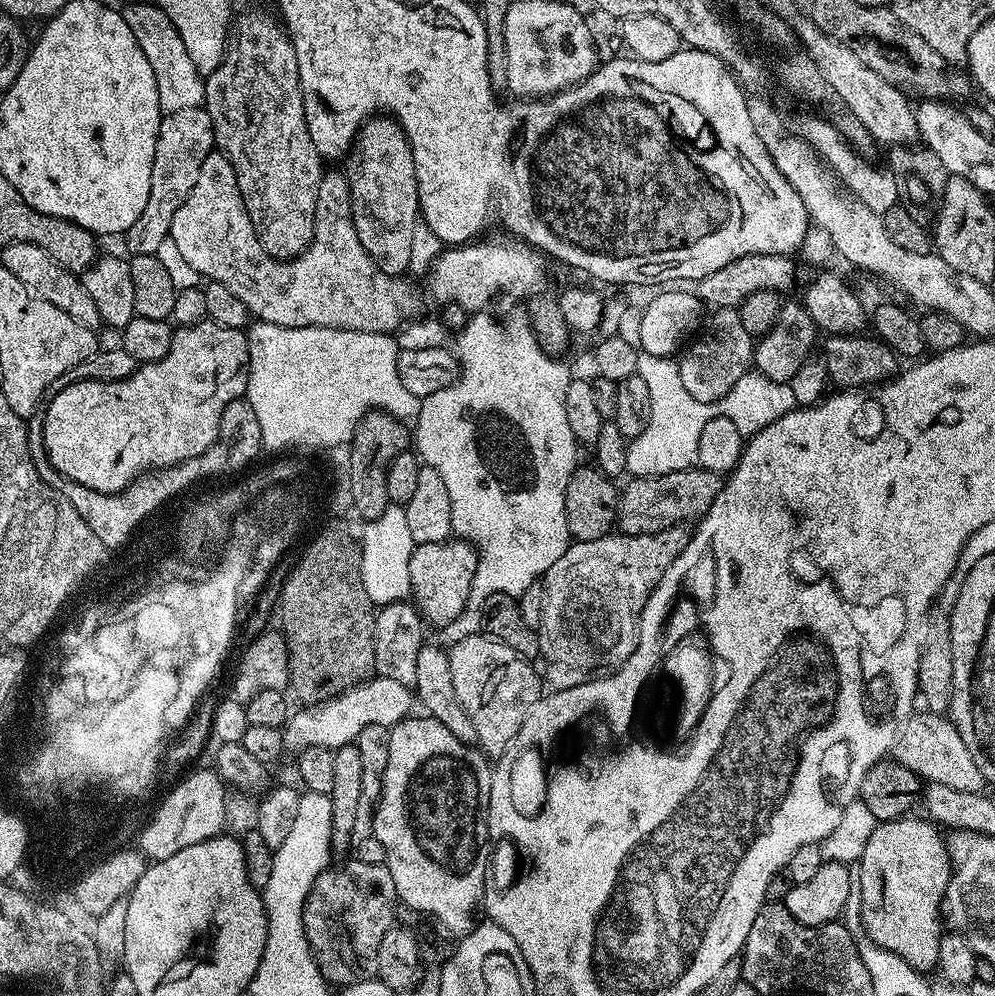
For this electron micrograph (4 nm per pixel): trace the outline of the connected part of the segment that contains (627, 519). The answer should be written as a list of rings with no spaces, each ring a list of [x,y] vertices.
[[[702,467],[687,468],[661,476],[632,476],[625,488],[621,487],[614,509],[614,520],[619,531],[626,536],[649,536],[655,532],[661,532],[667,528],[673,528],[675,524],[699,521],[708,511],[719,494],[722,487],[721,477]]]

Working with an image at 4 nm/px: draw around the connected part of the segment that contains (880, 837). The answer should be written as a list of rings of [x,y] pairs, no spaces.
[[[912,819],[885,820],[877,823],[874,834],[870,834],[870,842],[866,842],[866,850],[862,850],[862,858],[858,862],[858,883],[862,894],[860,922],[862,932],[868,935],[867,939],[871,943],[890,954],[898,954],[900,960],[908,963],[909,969],[928,974],[939,962],[939,942],[942,935],[940,904],[952,877],[952,863],[941,829],[927,819]]]

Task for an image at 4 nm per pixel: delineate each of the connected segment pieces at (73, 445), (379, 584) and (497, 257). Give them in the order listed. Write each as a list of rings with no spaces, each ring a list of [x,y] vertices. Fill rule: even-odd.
[[[207,318],[199,320],[196,324],[191,324],[185,328],[177,327],[172,334],[170,348],[166,350],[166,356],[153,364],[141,364],[131,374],[121,375],[119,378],[80,378],[73,384],[68,384],[52,401],[47,401],[44,412],[44,452],[48,455],[48,460],[52,463],[52,468],[57,473],[57,477],[65,480],[73,480],[82,486],[86,486],[89,493],[106,492],[115,494],[123,492],[133,480],[143,477],[149,470],[163,470],[178,464],[183,464],[185,460],[198,458],[210,445],[216,443],[220,438],[220,423],[222,422],[222,410],[230,406],[230,402],[241,399],[248,390],[248,363],[250,354],[248,353],[248,338],[241,329],[227,328],[221,324],[216,324]]]
[[[389,503],[388,509],[376,520],[363,525],[364,533],[359,533],[360,573],[362,586],[370,594],[370,602],[377,606],[399,604],[412,595],[410,586],[410,558],[414,547],[410,538],[410,526],[406,526],[403,507]]]
[[[509,241],[498,244],[469,242],[442,251],[430,271],[433,298],[440,300],[441,305],[462,306],[471,314],[487,308],[499,296],[519,301],[523,301],[524,296],[539,297],[548,284],[549,261],[526,244]]]

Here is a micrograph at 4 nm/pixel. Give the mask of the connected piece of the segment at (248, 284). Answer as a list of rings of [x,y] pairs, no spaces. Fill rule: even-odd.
[[[214,150],[198,169],[198,182],[194,190],[186,194],[186,202],[178,206],[174,220],[170,222],[169,237],[178,246],[179,253],[194,266],[201,278],[228,286],[248,307],[257,321],[286,326],[287,328],[341,328],[359,332],[395,333],[413,315],[416,296],[407,279],[388,276],[366,254],[362,242],[358,242],[358,230],[352,221],[352,203],[348,178],[343,171],[325,171],[318,186],[318,202],[314,214],[314,234],[300,255],[292,260],[276,260],[266,254],[256,237],[254,226],[244,209],[242,194],[238,190],[238,178],[232,163],[219,150]]]

